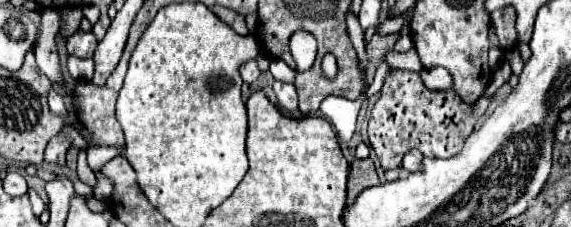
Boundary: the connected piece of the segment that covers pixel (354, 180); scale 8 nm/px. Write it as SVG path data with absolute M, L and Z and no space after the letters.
M370 158L366 160L354 160L348 176L348 202L354 202L354 198L370 186L378 186L378 176L374 170L374 162Z

